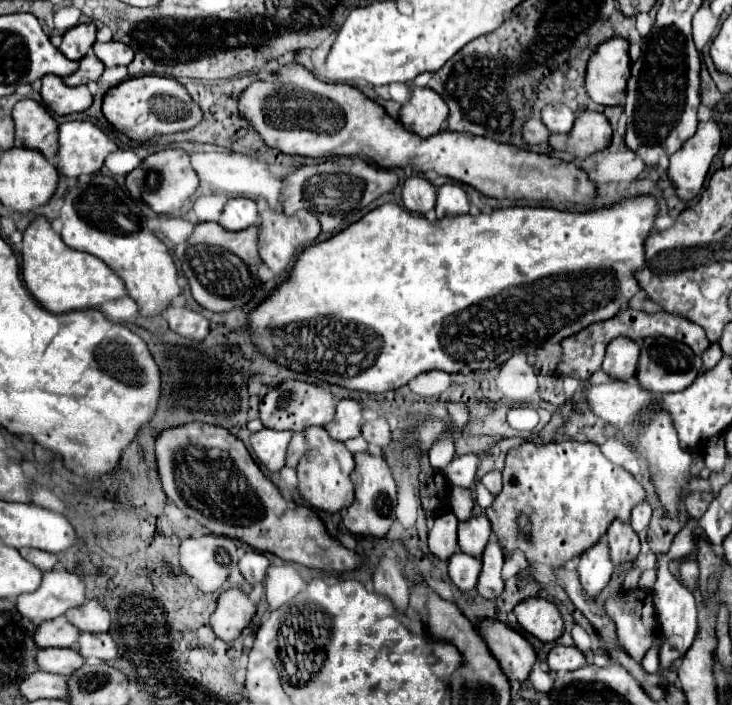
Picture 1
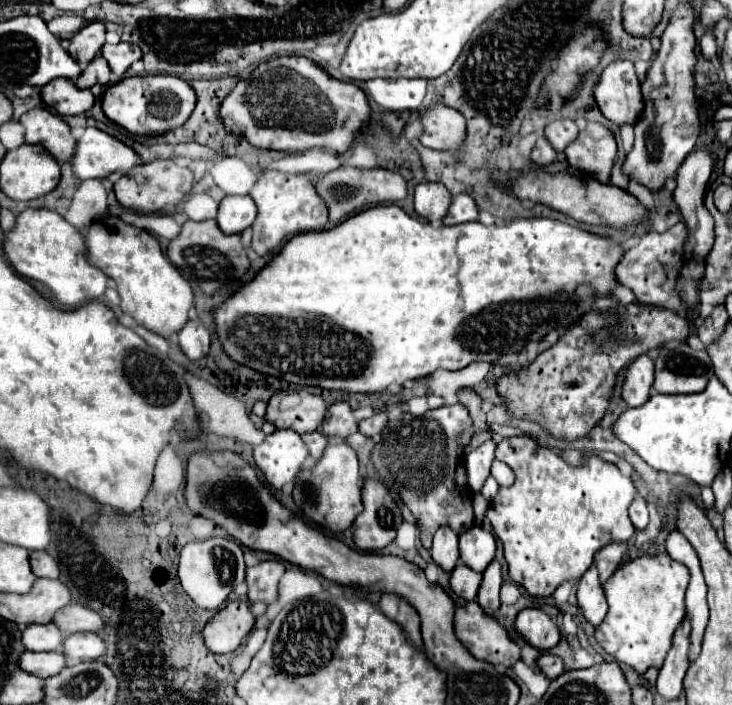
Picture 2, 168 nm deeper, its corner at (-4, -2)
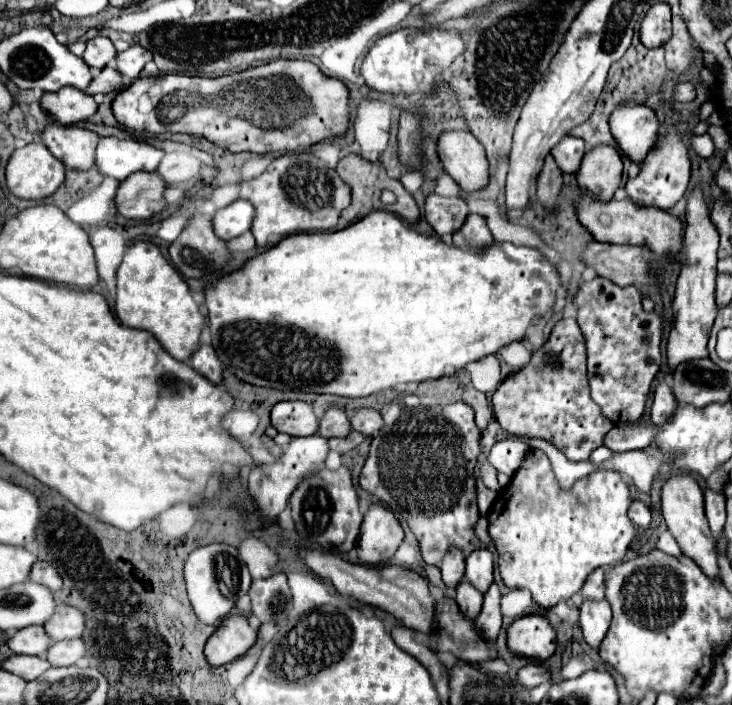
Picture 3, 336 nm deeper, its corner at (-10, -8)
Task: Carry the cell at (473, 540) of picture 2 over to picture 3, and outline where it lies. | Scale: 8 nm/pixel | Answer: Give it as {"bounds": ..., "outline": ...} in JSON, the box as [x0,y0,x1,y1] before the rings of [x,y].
{"bounds":[466,546,494,592],"outline":[[[482,546],[466,558],[466,580],[480,592],[486,592],[494,580],[494,554]]]}

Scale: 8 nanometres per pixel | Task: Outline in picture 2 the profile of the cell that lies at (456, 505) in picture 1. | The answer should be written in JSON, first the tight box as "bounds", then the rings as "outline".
{"bounds":[474,494,488,524],"outline":[[[476,494],[474,496],[474,516],[476,516],[476,524],[482,522],[486,510],[488,510],[488,500],[482,494]]]}

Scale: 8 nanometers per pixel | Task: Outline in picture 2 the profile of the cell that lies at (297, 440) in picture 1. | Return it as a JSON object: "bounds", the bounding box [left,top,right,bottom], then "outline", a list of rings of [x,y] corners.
{"bounds":[302,430,328,458],"outline":[[[318,430],[316,432],[310,432],[310,434],[304,434],[302,440],[306,442],[306,446],[310,450],[310,456],[314,456],[314,458],[320,458],[322,452],[324,452],[324,448],[328,446],[328,436],[324,436]]]}

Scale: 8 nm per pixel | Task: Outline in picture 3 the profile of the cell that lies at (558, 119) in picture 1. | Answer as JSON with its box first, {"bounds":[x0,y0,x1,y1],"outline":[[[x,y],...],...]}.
{"bounds":[552,136,586,174],"outline":[[[564,136],[560,140],[560,144],[556,144],[556,148],[552,148],[552,156],[554,156],[556,164],[560,166],[562,172],[568,172],[568,174],[574,174],[578,170],[584,152],[586,152],[584,140],[574,138],[574,136]]]}

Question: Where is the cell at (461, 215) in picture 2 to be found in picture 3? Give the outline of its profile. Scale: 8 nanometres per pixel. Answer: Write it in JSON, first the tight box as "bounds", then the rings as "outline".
{"bounds":[452,214,494,248],"outline":[[[468,214],[464,226],[452,234],[452,240],[460,248],[484,248],[494,242],[486,218],[480,214]]]}

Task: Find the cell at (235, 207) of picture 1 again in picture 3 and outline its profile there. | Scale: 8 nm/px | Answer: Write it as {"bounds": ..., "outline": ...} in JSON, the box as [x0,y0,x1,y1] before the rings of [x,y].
{"bounds":[214,198,256,242],"outline":[[[240,198],[240,200],[232,202],[230,206],[218,210],[214,216],[216,236],[220,236],[222,240],[228,242],[228,240],[248,232],[252,226],[254,214],[256,214],[256,208],[244,198]]]}

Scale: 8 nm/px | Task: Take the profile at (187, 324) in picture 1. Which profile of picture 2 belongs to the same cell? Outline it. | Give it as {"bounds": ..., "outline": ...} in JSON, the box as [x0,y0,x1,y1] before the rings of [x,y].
{"bounds":[178,322,210,360],"outline":[[[186,322],[186,326],[178,332],[178,342],[182,352],[190,360],[200,360],[208,354],[210,350],[210,332],[206,326],[196,324],[196,322]]]}

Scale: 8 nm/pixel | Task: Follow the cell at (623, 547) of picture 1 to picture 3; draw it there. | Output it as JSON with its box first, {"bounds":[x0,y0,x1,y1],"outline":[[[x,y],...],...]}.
{"bounds":[582,568,606,600],"outline":[[[598,568],[596,572],[592,572],[586,580],[586,584],[582,586],[582,598],[584,600],[604,600],[604,592],[606,592],[606,584],[604,584],[604,570]]]}

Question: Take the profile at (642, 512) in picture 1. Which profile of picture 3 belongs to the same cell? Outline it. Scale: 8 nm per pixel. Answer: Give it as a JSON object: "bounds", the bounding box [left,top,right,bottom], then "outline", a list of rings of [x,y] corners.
{"bounds":[628,500,652,528],"outline":[[[638,500],[632,502],[632,506],[630,506],[630,510],[628,510],[628,518],[630,518],[636,526],[640,526],[640,528],[648,528],[650,522],[652,522],[650,508],[648,508],[644,502],[638,502]]]}

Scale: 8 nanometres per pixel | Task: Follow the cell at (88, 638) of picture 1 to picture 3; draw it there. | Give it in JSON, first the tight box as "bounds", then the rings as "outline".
{"bounds":[46,638,86,666],"outline":[[[80,638],[56,642],[50,646],[50,650],[46,654],[46,658],[52,666],[74,666],[84,656],[86,656],[86,644]]]}

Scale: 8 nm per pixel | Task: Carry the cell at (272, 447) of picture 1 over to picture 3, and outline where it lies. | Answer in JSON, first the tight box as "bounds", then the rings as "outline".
{"bounds":[248,436,328,518],"outline":[[[322,436],[292,438],[290,444],[272,464],[260,464],[252,468],[248,474],[248,488],[250,488],[250,496],[258,506],[258,514],[264,518],[276,518],[288,506],[288,498],[296,490],[298,482],[312,470],[320,468],[324,464],[326,454],[328,454],[328,440]]]}

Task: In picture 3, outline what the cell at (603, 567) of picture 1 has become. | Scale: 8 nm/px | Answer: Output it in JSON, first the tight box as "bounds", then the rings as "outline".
{"bounds":[580,600,612,648],"outline":[[[584,600],[580,606],[580,628],[584,634],[584,640],[598,648],[604,634],[610,628],[612,610],[606,600]]]}

